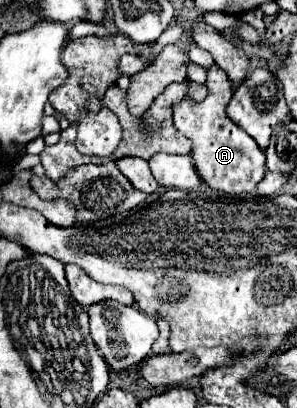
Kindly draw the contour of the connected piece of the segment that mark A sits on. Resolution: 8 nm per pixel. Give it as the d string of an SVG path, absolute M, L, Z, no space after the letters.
M211 66L207 70L205 86L209 88L209 94L203 102L183 100L175 104L173 108L175 128L179 128L179 132L183 132L189 140L193 140L191 156L195 160L195 168L199 168L199 174L211 188L223 190L227 194L251 192L267 172L265 152L225 114L225 108L233 96L233 86L225 76L225 72L217 66Z

